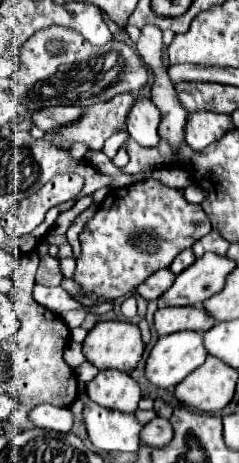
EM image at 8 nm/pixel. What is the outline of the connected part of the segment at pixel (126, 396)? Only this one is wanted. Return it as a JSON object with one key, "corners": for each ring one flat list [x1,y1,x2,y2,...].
{"corners":[[99,371,99,375,87,385,87,395,101,407,133,413,141,399,137,381,123,371]]}

